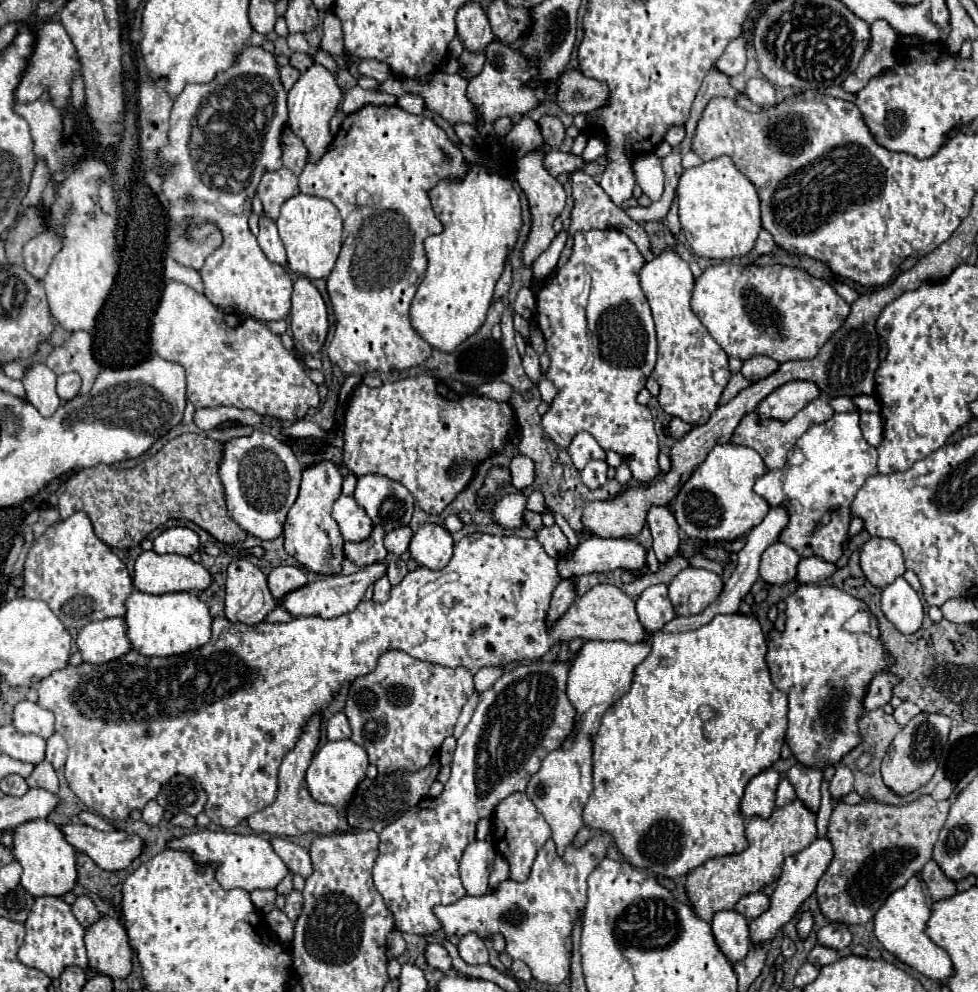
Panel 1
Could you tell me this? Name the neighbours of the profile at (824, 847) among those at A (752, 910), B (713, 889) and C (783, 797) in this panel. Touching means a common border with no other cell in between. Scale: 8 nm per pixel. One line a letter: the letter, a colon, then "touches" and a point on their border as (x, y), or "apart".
A: touches (764, 911)
B: touches (793, 855)
C: apart

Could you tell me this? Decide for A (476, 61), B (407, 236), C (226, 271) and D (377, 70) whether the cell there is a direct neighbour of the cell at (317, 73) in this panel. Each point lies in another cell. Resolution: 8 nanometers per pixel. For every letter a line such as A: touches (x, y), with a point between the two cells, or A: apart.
A: apart
B: touches (324, 153)
C: touches (287, 108)
D: apart

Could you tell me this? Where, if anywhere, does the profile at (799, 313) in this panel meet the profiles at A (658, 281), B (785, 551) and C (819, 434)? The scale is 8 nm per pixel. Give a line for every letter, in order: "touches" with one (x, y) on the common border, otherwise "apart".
A: touches (703, 323)
B: apart
C: apart

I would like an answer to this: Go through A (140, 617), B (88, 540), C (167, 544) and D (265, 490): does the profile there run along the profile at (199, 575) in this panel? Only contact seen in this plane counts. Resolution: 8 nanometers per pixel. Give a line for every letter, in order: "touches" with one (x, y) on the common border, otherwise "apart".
A: touches (165, 593)
B: touches (132, 581)
C: touches (170, 553)
D: apart

